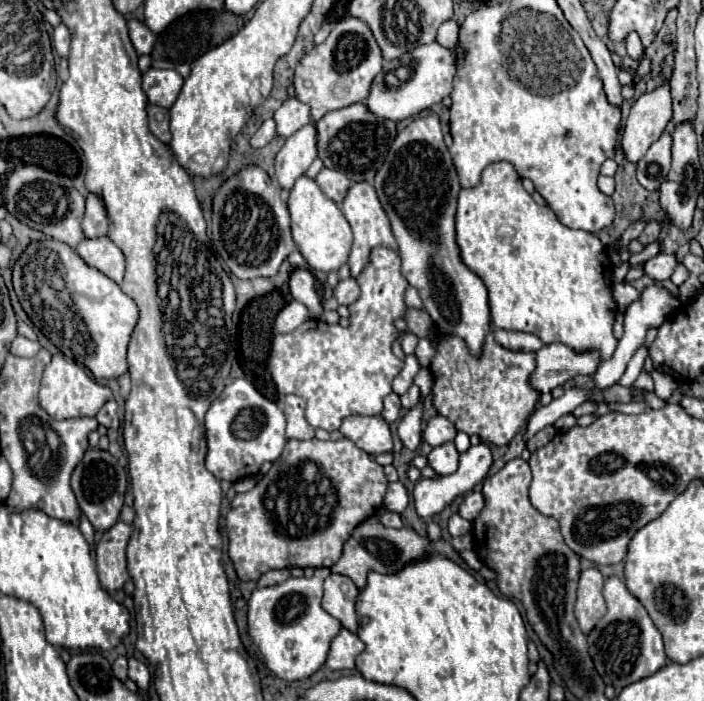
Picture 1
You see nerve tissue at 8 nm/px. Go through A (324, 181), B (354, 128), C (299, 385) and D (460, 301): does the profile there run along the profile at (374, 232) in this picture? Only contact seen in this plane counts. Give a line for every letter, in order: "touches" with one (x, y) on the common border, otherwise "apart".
A: touches (346, 194)
B: touches (362, 180)
C: touches (370, 252)
D: touches (386, 215)

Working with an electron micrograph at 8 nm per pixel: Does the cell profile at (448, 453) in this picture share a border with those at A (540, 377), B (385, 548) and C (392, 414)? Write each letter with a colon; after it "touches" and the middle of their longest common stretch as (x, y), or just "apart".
A: apart
B: apart
C: apart

